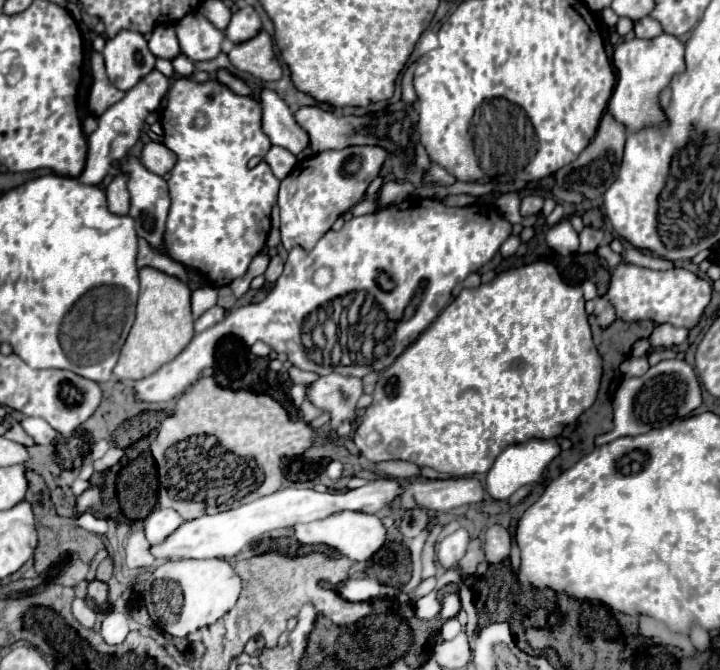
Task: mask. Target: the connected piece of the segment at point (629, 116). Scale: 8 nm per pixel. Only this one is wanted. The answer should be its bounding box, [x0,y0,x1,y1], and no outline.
[608,35,686,131]

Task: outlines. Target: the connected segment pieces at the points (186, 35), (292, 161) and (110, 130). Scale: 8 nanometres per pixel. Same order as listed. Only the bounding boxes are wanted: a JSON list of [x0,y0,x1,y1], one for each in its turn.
[[174,13,224,61],[248,147,296,179],[78,69,170,185]]

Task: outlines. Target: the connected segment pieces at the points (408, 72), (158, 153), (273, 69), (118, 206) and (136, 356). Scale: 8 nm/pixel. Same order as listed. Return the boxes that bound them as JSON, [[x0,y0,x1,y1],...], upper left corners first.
[[402,63,416,103],[140,141,176,175],[228,31,282,81],[106,175,130,215],[114,267,194,381]]

